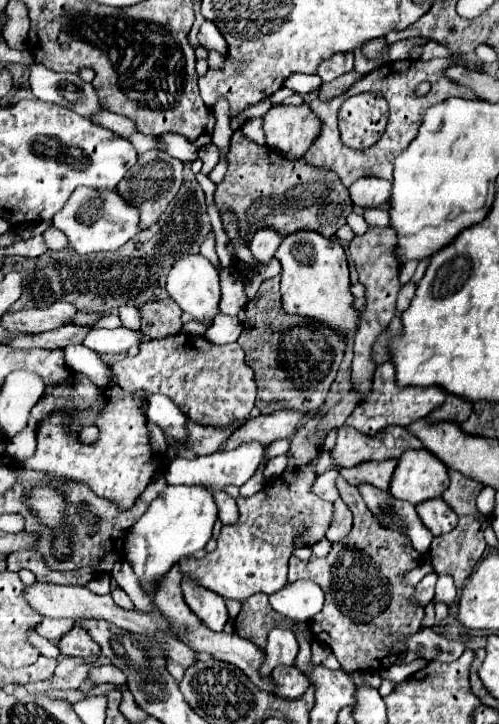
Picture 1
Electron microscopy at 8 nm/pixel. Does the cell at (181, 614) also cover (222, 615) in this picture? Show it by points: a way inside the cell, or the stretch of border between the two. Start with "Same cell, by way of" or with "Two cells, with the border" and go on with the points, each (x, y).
Two cells, with the border (183, 577), (181, 589), (188, 608), (212, 632), (223, 631)

